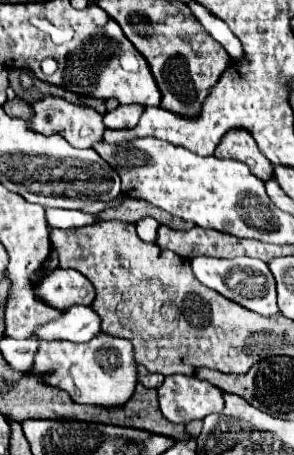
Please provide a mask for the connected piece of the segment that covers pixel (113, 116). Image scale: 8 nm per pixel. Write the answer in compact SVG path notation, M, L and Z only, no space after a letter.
M118 105L114 111L108 111L104 115L106 129L132 129L136 127L144 107L138 105Z

